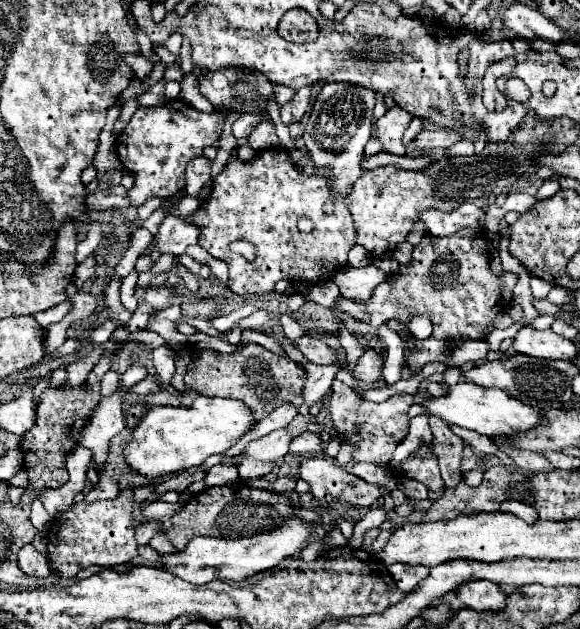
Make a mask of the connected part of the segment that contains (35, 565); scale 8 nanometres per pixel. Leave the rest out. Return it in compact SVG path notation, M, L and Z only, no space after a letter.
M33 544L23 546L17 556L19 556L19 568L21 568L25 574L37 576L37 578L47 578L47 576L51 574L47 558L45 558L43 554L39 554L39 552L33 548Z

